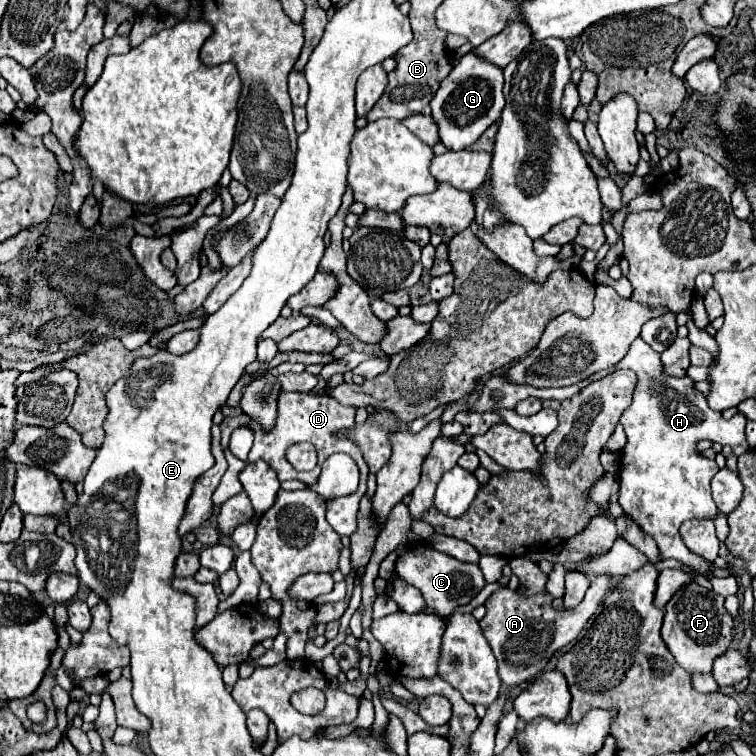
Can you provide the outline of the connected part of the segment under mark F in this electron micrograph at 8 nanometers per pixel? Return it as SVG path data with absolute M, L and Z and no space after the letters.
M692 581L680 589L666 605L662 639L680 667L690 673L712 673L712 663L716 657L732 645L734 621L724 609L724 597L712 591L710 581Z

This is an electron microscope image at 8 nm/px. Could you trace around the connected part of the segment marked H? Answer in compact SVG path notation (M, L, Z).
M640 337L634 339L626 357L612 367L612 371L614 369L632 369L638 377L632 403L620 417L628 439L622 449L618 469L622 479L620 505L646 535L654 537L662 559L672 557L702 575L712 575L712 563L688 551L680 537L680 525L684 521L712 519L716 513L716 503L710 495L710 481L716 475L716 463L700 457L696 443L700 439L708 439L712 443L732 445L732 451L742 455L748 451L748 441L744 435L748 419L742 413L736 413L732 419L724 419L708 407L706 397L696 391L690 377L664 375L660 355Z

